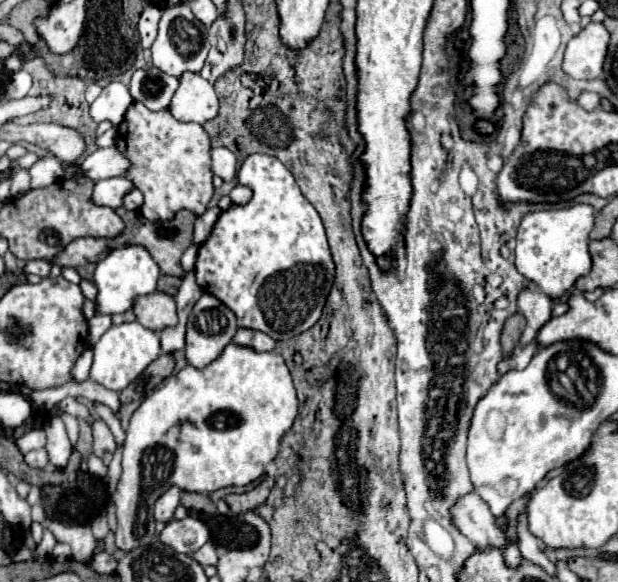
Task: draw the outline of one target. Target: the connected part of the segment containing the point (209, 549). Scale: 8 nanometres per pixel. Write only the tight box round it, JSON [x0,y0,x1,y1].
[192,542,218,566]

